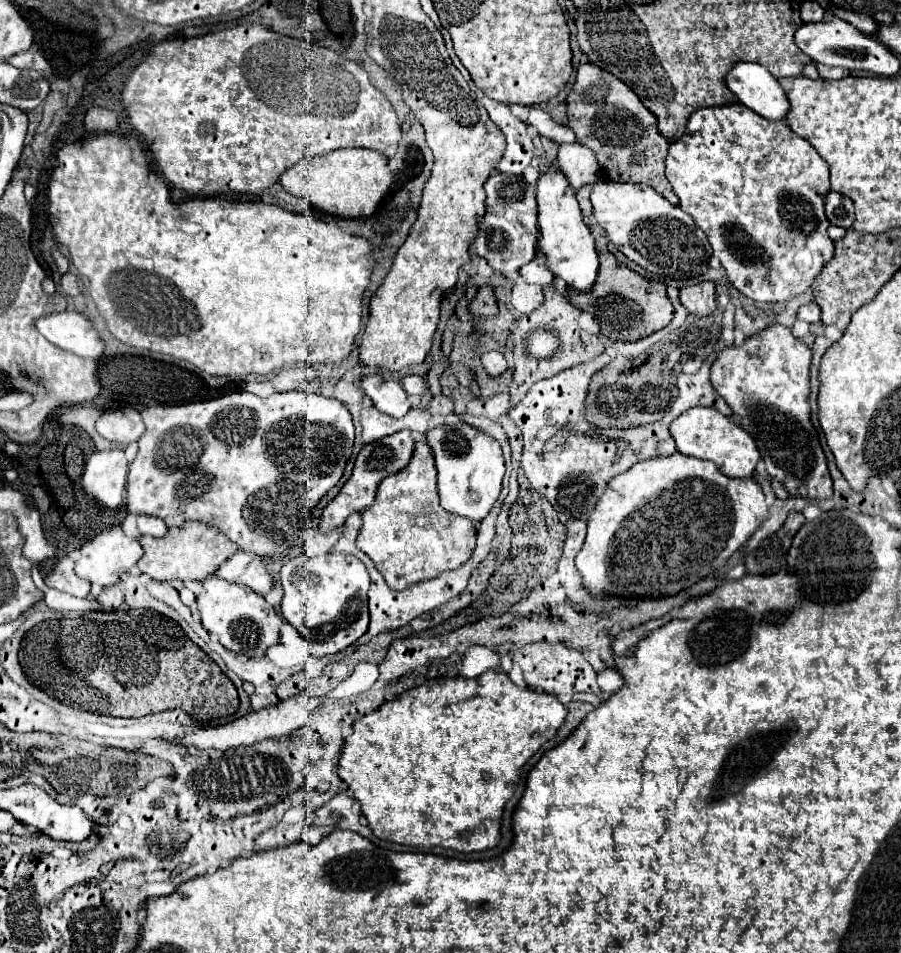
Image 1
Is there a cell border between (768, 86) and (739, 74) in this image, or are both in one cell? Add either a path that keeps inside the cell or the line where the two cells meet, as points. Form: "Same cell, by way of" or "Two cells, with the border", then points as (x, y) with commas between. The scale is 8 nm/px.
Same cell, by way of (754, 82)

